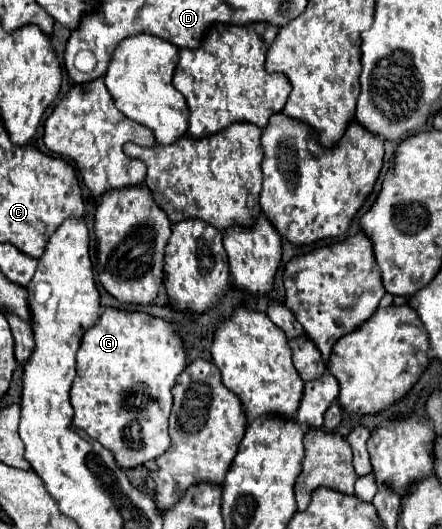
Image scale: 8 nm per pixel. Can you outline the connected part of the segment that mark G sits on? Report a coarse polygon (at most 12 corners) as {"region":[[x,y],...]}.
{"region":[[107,308],[85,332],[73,426],[137,468],[169,448],[185,350]]}

